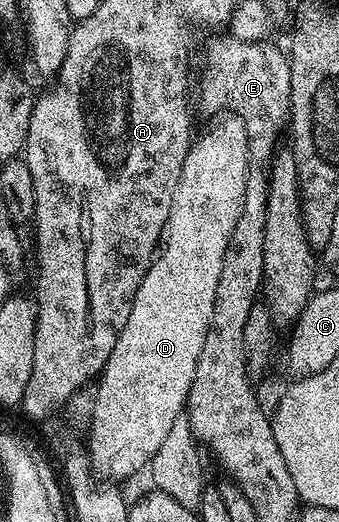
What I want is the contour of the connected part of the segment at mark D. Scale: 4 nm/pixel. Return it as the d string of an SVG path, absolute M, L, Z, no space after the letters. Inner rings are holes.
M219 117L203 136L196 138L187 151L185 165L181 169L181 177L177 181L177 189L173 193L173 205L169 209L167 224L163 230L161 246L151 260L151 268L145 273L137 293L133 297L133 305L129 309L129 321L125 321L125 329L117 337L117 345L113 345L113 353L109 353L109 361L103 366L103 374L97 380L97 403L94 406L89 434L86 436L85 450L91 457L91 470L103 481L120 481L135 475L146 468L151 459L161 449L169 429L173 429L173 421L184 414L187 406L187 394L193 385L193 377L197 373L197 361L201 357L201 349L205 345L205 337L209 333L209 325L213 321L213 305L217 301L217 283L221 277L221 265L225 261L225 249L229 249L229 237L233 237L233 229L237 225L237 217L241 217L245 205L245 187L247 175L251 172L251 154L249 153L249 137L241 120L234 117Z

